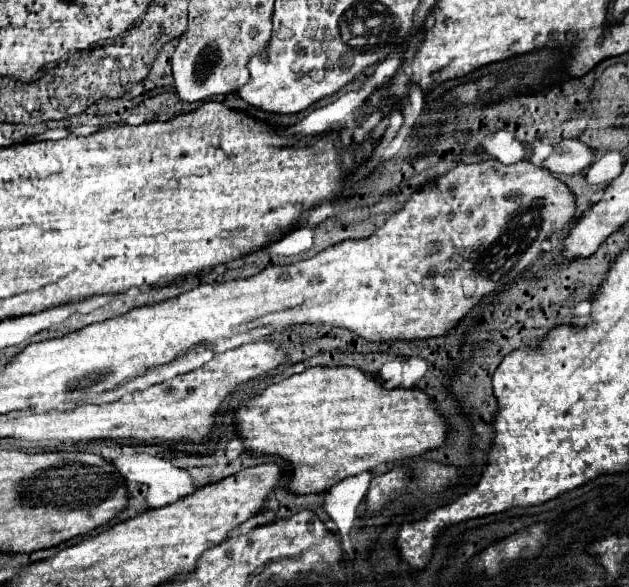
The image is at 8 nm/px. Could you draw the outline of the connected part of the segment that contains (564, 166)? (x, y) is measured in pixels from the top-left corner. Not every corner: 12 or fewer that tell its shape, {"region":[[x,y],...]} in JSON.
{"region":[[579,140],[553,146],[541,168],[579,174],[595,152]]}

